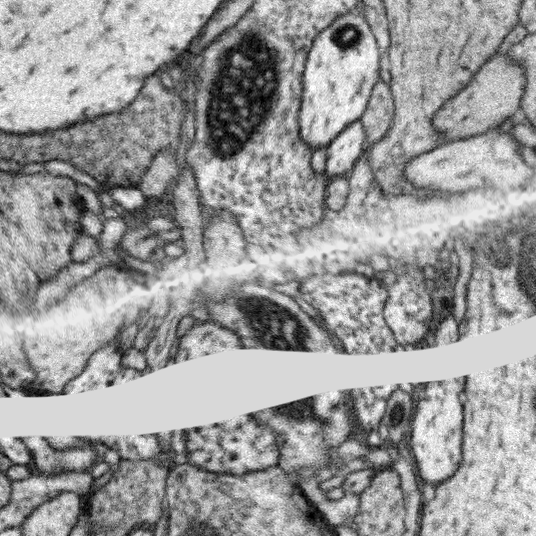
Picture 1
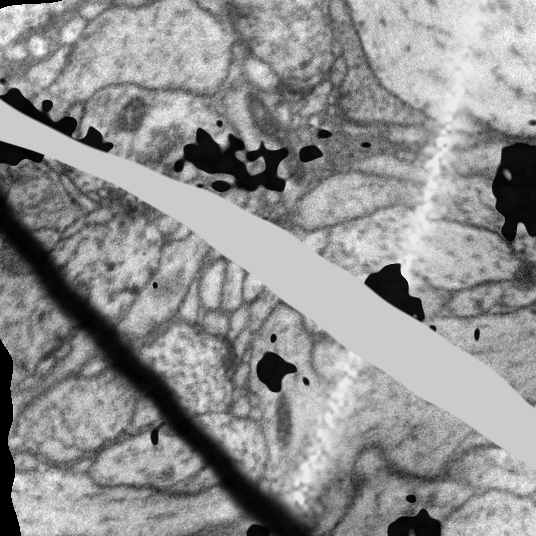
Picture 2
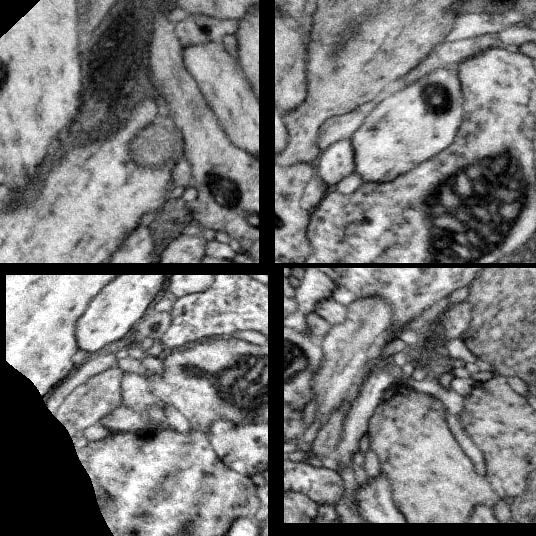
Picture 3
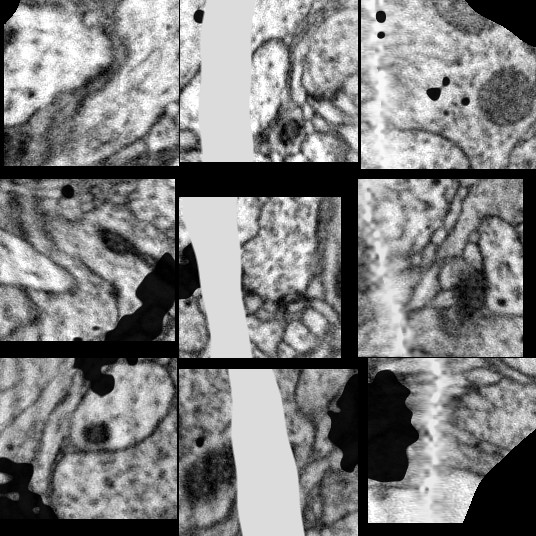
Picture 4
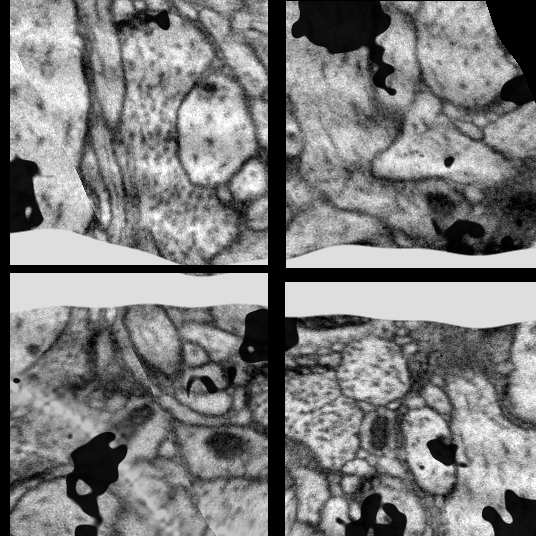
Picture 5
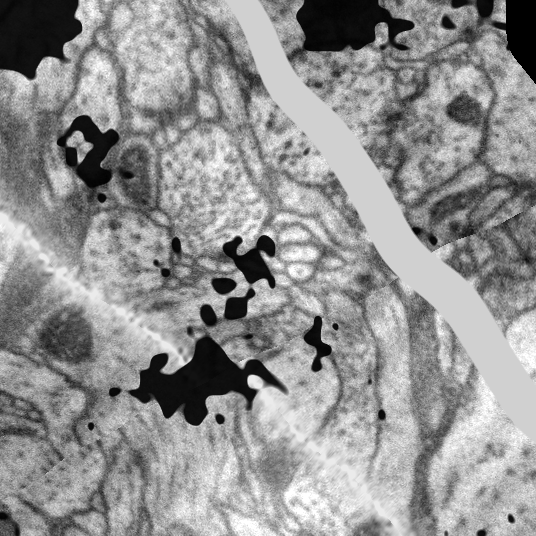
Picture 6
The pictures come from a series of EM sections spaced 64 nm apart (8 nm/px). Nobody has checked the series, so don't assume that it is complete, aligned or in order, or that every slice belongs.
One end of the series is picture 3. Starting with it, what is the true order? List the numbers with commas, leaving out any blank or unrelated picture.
3, 1, 4, 5, 2, 6

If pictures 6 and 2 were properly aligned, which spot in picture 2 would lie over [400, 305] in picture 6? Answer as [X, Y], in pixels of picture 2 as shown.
[345, 174]

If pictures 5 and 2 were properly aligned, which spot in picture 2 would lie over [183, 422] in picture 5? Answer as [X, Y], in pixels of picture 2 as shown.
[204, 252]

